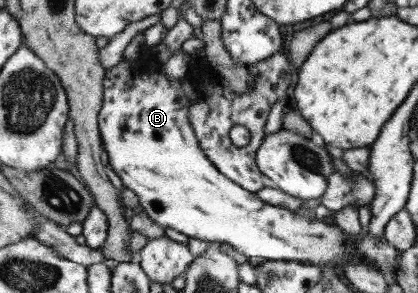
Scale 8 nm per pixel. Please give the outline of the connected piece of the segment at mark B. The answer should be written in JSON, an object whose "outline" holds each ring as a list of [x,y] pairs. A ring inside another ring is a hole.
{"outline":[[[148,48],[142,50],[138,58],[131,61],[124,59],[114,67],[114,70],[107,71],[105,99],[99,120],[105,157],[124,180],[125,189],[130,189],[138,195],[143,214],[167,231],[178,230],[188,237],[230,244],[249,258],[300,261],[300,263],[314,263],[322,268],[334,265],[341,274],[344,274],[344,267],[352,253],[360,257],[360,261],[364,261],[366,265],[374,265],[380,273],[386,271],[390,275],[396,275],[396,271],[400,269],[398,259],[400,249],[386,238],[376,238],[367,233],[360,236],[356,242],[348,244],[344,228],[338,226],[335,221],[330,223],[322,218],[312,220],[308,215],[297,215],[282,206],[274,207],[224,175],[206,155],[201,147],[201,141],[197,139],[189,119],[192,105],[186,93],[182,92],[181,80],[167,77],[166,64],[161,63],[152,49],[149,49],[150,67],[148,67],[146,50]]]}

